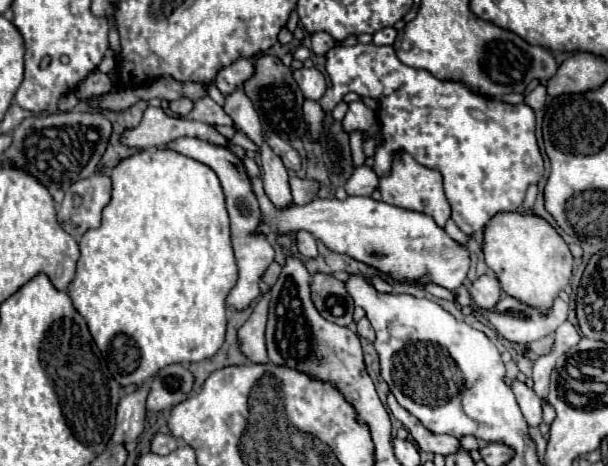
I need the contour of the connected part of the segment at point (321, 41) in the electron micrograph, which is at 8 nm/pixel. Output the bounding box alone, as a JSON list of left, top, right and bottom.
[311,32,335,56]

